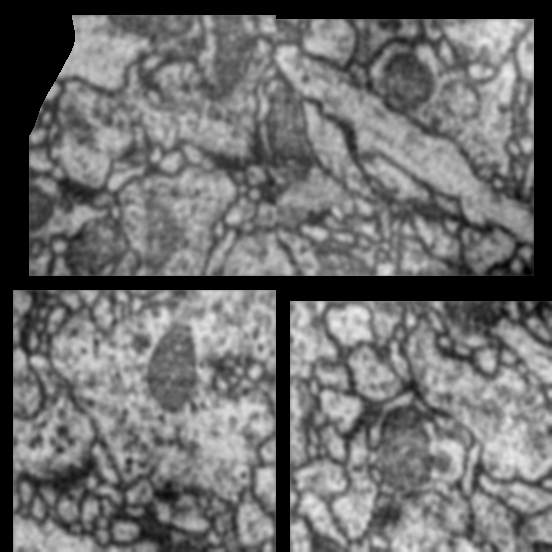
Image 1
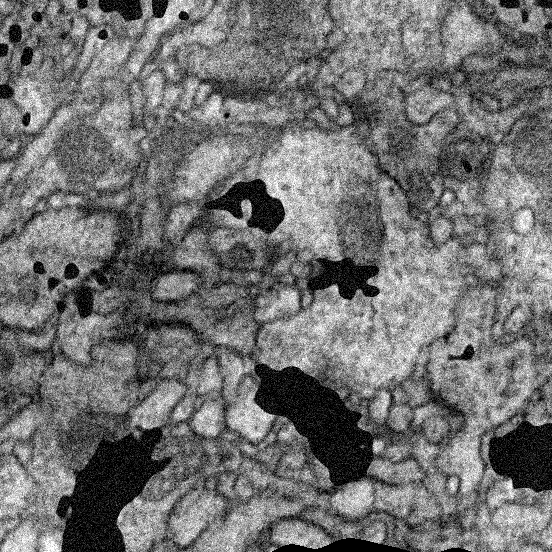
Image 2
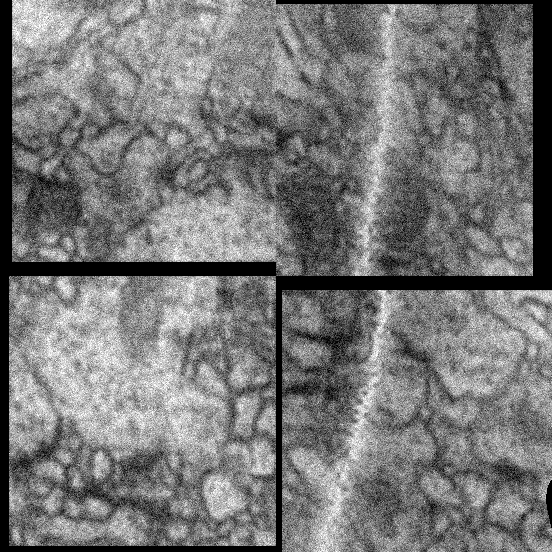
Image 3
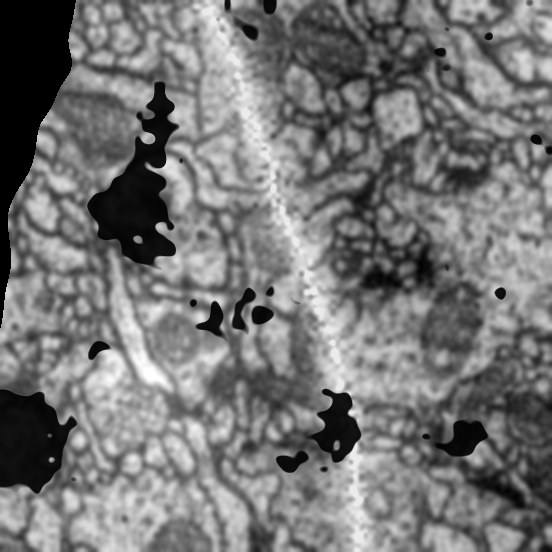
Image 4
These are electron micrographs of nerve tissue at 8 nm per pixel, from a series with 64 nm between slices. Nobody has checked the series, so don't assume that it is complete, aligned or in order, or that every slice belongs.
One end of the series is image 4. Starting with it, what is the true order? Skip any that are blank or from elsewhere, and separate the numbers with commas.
4, 2, 3, 1

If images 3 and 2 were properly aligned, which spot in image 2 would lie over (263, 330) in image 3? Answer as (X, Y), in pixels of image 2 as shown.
(227, 291)

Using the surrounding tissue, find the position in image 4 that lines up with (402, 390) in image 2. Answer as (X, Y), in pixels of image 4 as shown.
(538, 176)

